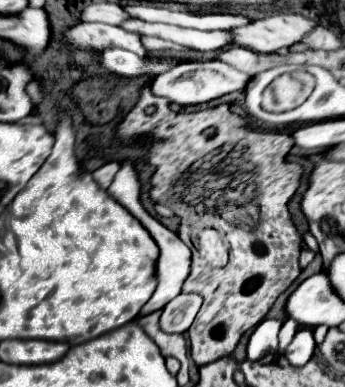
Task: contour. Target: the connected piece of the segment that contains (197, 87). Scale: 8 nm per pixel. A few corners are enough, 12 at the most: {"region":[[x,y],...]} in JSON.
{"region":[[218,62],[182,64],[152,92],[188,106],[242,88],[242,72]]}

